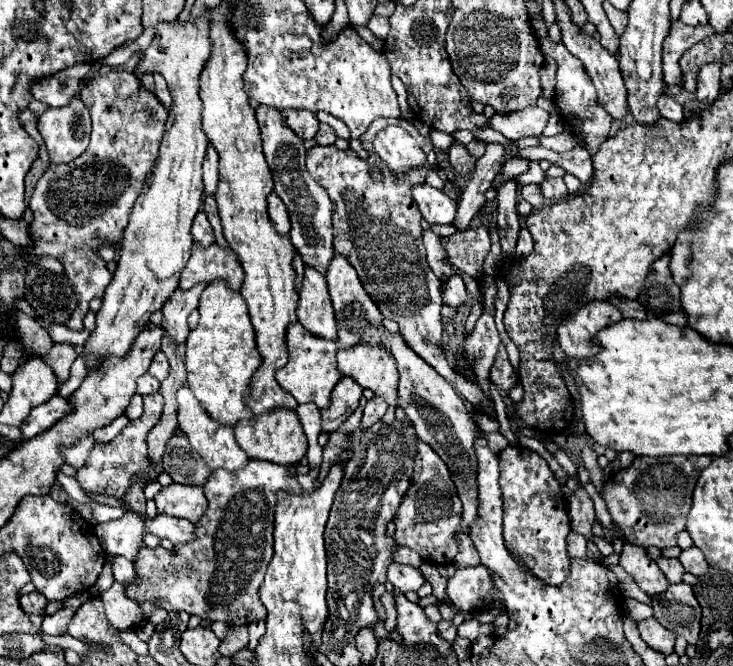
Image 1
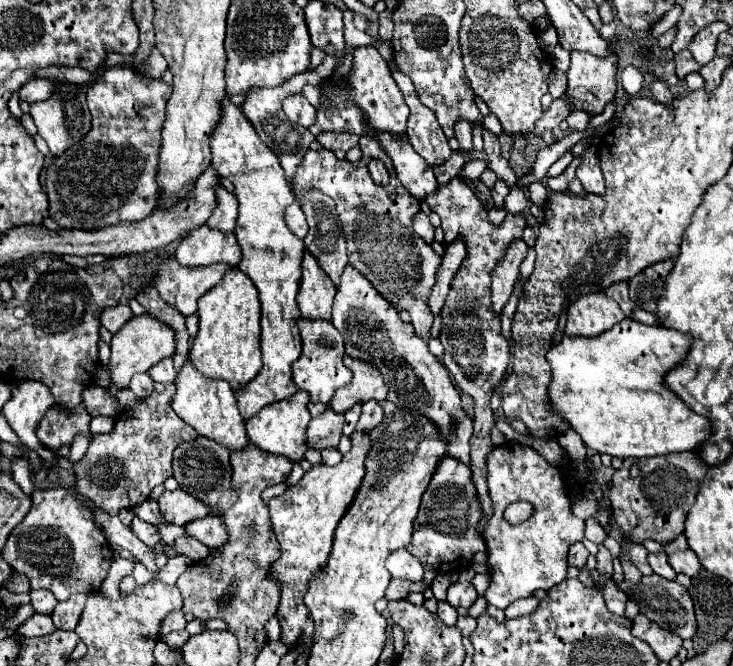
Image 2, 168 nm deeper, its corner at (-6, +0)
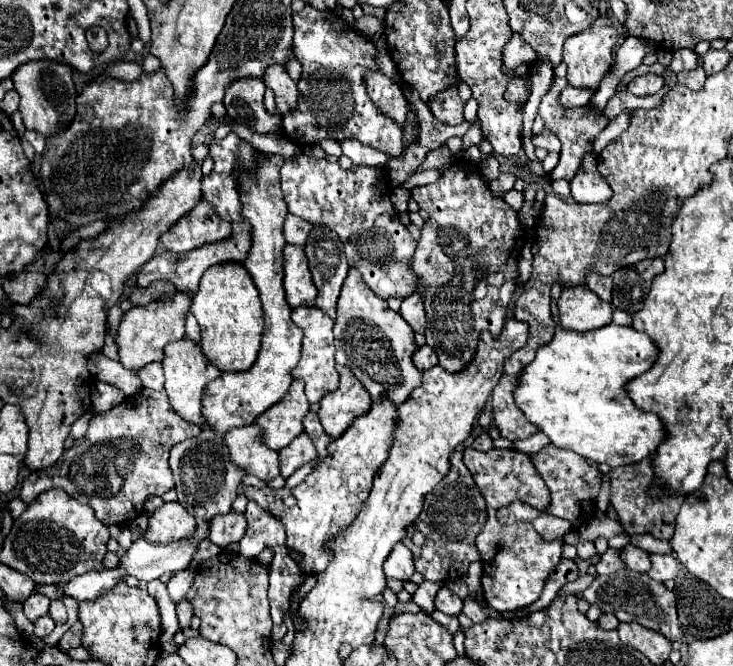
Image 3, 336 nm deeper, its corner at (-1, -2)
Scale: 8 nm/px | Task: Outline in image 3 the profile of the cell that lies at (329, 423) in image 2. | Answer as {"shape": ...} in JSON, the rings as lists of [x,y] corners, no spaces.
{"shape":[[[299,434],[285,450],[279,452],[279,464],[281,464],[281,476],[291,476],[301,464],[317,458],[317,448],[309,434]]]}

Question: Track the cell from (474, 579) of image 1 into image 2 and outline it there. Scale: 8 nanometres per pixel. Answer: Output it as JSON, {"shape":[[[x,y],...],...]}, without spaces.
{"shape":[[[472,568],[460,572],[460,580],[448,588],[448,598],[446,598],[448,604],[452,604],[454,608],[460,608],[460,606],[462,608],[470,608],[476,602],[478,594],[476,594],[476,590],[470,584],[474,574],[476,572]]]}

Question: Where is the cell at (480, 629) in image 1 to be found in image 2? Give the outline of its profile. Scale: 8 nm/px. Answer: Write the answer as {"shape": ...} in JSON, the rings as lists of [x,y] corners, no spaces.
{"shape":[[[458,616],[456,628],[460,628],[462,636],[470,636],[474,632],[474,628],[476,628],[476,620],[472,616]]]}

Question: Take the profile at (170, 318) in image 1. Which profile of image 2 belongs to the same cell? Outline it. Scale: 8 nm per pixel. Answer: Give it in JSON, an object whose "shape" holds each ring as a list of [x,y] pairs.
{"shape":[[[168,258],[166,262],[162,262],[158,272],[154,274],[152,282],[158,288],[164,302],[168,302],[180,314],[190,316],[196,312],[198,298],[206,290],[216,286],[228,268],[230,268],[228,264],[186,268],[178,264],[178,260]]]}

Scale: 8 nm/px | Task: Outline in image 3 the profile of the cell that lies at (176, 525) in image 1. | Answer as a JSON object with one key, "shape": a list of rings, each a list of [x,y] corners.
{"shape":[[[229,512],[229,514],[221,514],[217,518],[213,518],[213,522],[209,522],[209,540],[219,546],[225,548],[233,542],[239,542],[243,538],[247,530],[247,522],[245,516],[239,512]]]}

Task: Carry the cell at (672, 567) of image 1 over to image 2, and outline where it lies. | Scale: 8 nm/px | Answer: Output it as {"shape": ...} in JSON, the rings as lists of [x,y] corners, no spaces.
{"shape":[[[664,552],[648,554],[648,564],[650,564],[650,568],[654,570],[654,574],[658,574],[658,576],[662,576],[662,578],[666,578],[666,580],[676,580],[676,574],[674,574],[674,570],[670,568],[670,564],[668,564],[666,558],[668,558],[668,556],[666,556]]]}

